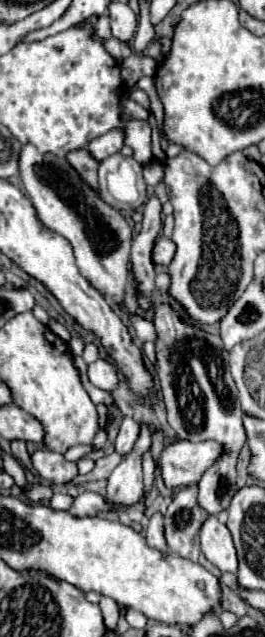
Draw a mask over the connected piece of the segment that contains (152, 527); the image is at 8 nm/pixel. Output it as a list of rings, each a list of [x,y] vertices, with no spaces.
[[[155,513],[155,515],[151,517],[145,539],[147,539],[147,543],[149,543],[151,547],[159,549],[163,555],[169,555],[169,549],[167,549],[165,537],[163,537],[163,515],[161,515],[161,513]]]

